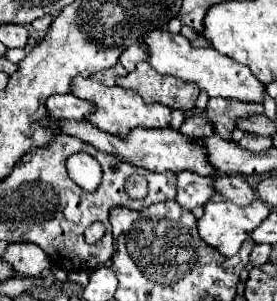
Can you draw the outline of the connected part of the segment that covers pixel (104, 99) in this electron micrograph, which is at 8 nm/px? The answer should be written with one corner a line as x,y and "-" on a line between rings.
77,77
71,83
71,93
79,99
91,101
95,105
95,111
87,115
87,121
91,121
95,127
101,131
113,133
113,135
127,135
133,127
147,127
147,129
157,129
157,127
167,127
171,119
169,107
161,107
159,103
145,103
135,91
123,89
123,87
105,87
93,79

